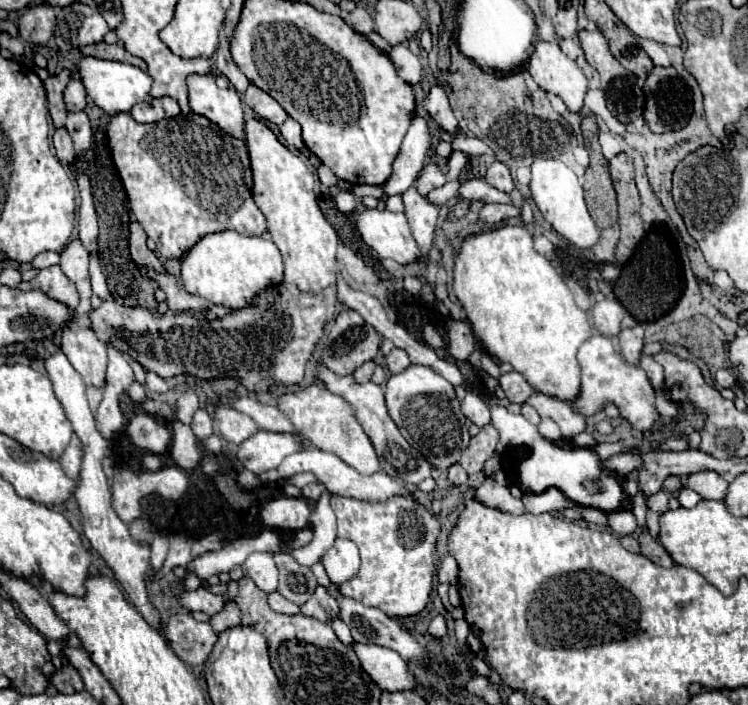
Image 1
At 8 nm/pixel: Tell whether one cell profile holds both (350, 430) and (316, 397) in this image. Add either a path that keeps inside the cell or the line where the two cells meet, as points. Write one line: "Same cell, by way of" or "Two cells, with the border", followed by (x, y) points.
Same cell, by way of (337, 413)

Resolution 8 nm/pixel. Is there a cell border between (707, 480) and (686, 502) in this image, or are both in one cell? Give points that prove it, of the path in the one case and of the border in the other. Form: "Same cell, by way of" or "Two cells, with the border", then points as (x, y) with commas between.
Two cells, with the border (685, 486), (687, 488), (690, 488), (691, 490), (694, 490), (695, 492), (697, 492), (697, 494), (700, 494), (702, 496), (702, 499)

